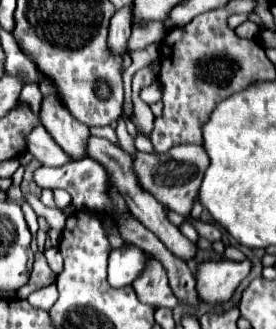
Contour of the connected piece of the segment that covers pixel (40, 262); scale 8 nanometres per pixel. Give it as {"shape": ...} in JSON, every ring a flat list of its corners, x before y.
{"shape":[[36,255,36,261,34,261,34,269,32,269,32,275,30,275,30,281,16,293,20,299,26,299,32,291,40,289,40,287,48,287,50,283,54,283,54,273,52,269,48,267,44,255]]}

